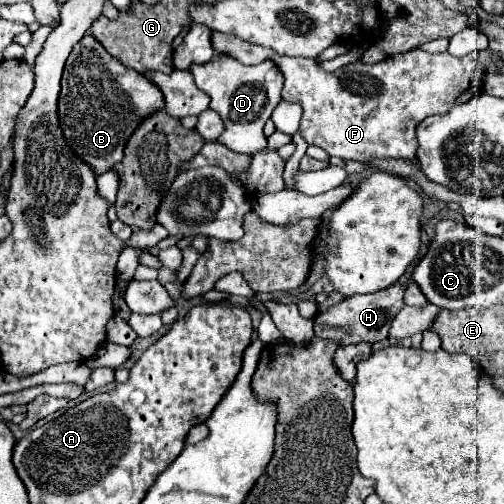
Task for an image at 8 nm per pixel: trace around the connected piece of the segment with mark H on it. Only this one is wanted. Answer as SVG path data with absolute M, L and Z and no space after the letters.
M394 285L394 287L370 293L370 295L346 297L344 301L336 303L328 311L314 317L314 335L328 339L328 341L336 341L340 347L360 343L360 341L364 343L382 341L388 335L394 315L404 305L404 289L406 285Z

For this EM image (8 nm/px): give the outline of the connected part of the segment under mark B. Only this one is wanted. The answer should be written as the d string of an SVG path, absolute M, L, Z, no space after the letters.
M92 35L80 39L72 49L60 85L58 119L62 121L62 133L74 153L78 153L78 159L86 161L98 175L122 161L130 133L146 115L164 107L164 97L158 93L158 87L122 65Z

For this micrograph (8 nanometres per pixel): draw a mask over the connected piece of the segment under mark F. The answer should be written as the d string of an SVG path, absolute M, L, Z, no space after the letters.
M212 31L212 49L220 55L230 55L244 65L272 61L284 75L282 99L302 107L300 135L308 145L318 145L330 157L344 161L366 163L370 159L408 159L416 161L416 127L422 119L434 113L446 113L450 105L472 99L482 89L482 77L488 63L498 59L486 51L478 51L476 64L472 55L452 57L450 53L432 55L422 49L390 55L380 63L364 65L350 63L334 73L324 71L314 59L286 57L262 45L250 45L232 33Z

